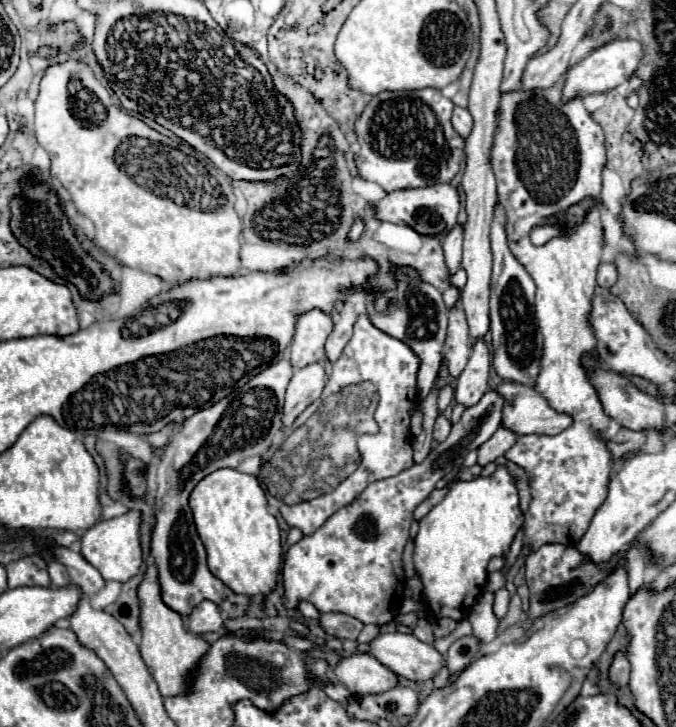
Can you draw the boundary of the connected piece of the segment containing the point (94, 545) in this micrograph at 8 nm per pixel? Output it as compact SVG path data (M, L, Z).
M126 512L118 518L102 520L84 532L80 540L80 552L94 568L98 568L104 580L128 582L132 576L138 574L142 564L138 528L140 528L140 512Z

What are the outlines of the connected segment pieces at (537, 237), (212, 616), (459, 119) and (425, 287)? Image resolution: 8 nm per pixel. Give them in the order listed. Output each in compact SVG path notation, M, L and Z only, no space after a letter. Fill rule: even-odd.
M536 226L530 232L530 238L532 238L532 244L540 246L540 244L546 244L550 238L554 238L558 234L560 234L560 228L558 226Z
M204 600L202 604L198 604L192 614L188 616L188 630L192 634L206 634L206 632L216 632L222 628L222 614L220 614L220 608L210 602L210 600Z
M456 106L456 108L452 110L452 126L454 126L454 130L456 130L462 138L466 138L466 136L470 134L470 130L472 130L472 116L470 116L470 112L468 112L466 108Z
M398 266L394 270L394 280L396 280L396 290L392 292L390 298L390 308L384 312L374 310L374 300L366 300L366 310L376 328L382 332L406 342L418 356L420 356L420 370L418 370L418 394L420 398L426 398L430 394L434 380L438 376L440 364L442 364L442 346L446 340L446 328L448 328L448 308L444 304L442 292L428 282L422 282L410 266Z

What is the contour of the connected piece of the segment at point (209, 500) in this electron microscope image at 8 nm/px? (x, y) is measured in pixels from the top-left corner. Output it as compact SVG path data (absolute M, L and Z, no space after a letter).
M236 468L214 470L194 486L188 504L198 536L208 552L210 572L238 594L258 598L270 592L282 562L282 546L278 522L268 512L260 482Z

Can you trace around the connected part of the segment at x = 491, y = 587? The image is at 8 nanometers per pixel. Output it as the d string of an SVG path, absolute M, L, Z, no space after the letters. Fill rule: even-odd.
M494 572L494 574L488 576L484 588L486 588L488 592L496 592L496 590L500 590L502 586L504 586L504 572Z

